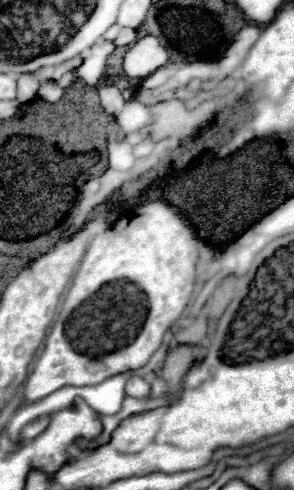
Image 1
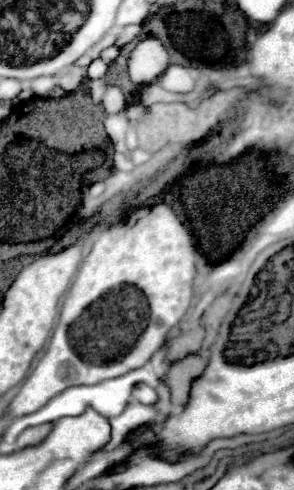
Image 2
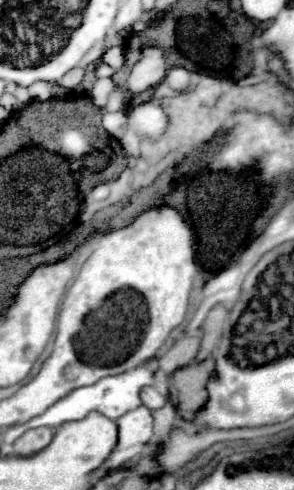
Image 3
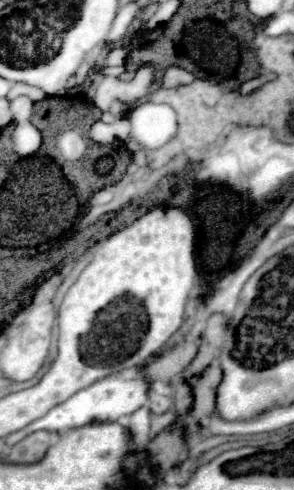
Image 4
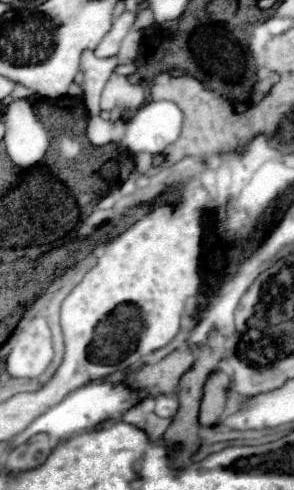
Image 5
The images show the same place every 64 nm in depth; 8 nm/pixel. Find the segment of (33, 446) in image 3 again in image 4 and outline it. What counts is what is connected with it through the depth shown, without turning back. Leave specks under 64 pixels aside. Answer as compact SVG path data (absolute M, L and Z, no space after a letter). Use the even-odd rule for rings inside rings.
M32 432L28 434L24 440L20 440L18 444L12 446L12 452L8 456L10 462L20 462L20 464L30 464L30 462L38 462L46 450L50 448L54 440L52 432Z

